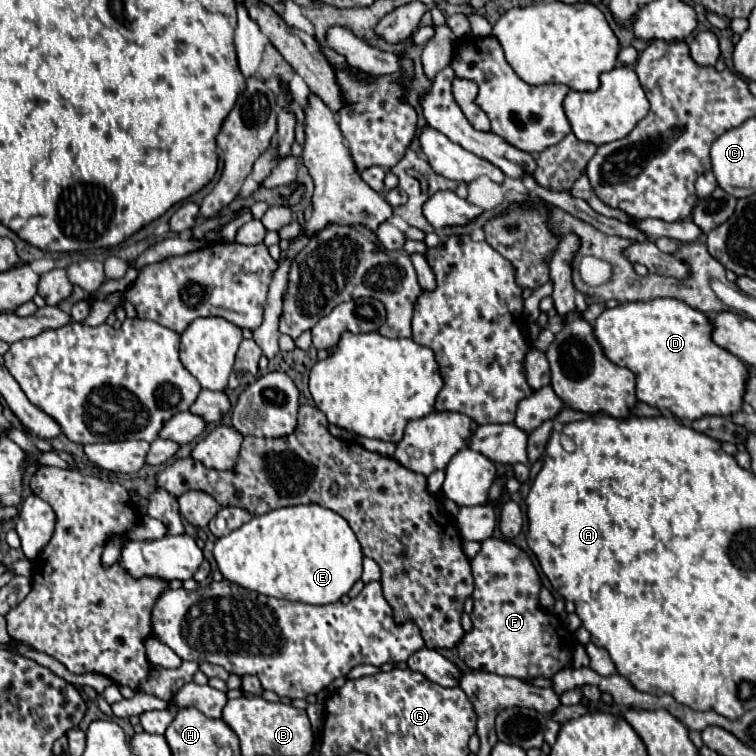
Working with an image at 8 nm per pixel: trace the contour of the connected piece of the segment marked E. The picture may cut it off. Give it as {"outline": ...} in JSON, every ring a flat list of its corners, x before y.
{"outline":[[318,504,278,508,254,516,214,544,222,576,246,590,302,604,338,602,360,580,362,550,348,522]]}

